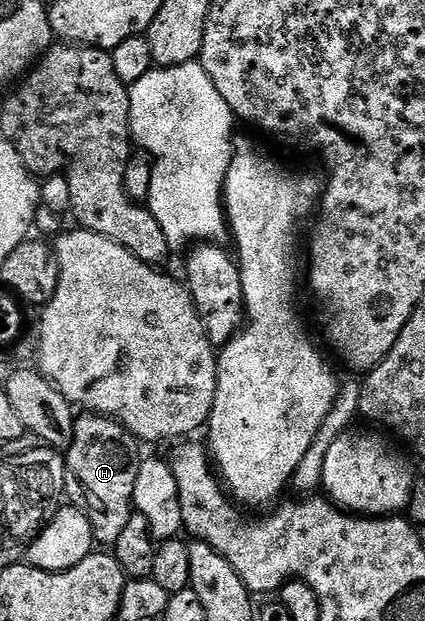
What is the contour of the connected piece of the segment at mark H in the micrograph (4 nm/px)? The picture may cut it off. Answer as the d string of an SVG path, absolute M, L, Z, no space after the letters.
M82 413L75 418L72 445L66 448L65 498L85 513L94 527L95 544L113 545L128 525L134 506L134 486L140 462L139 440L109 415Z

